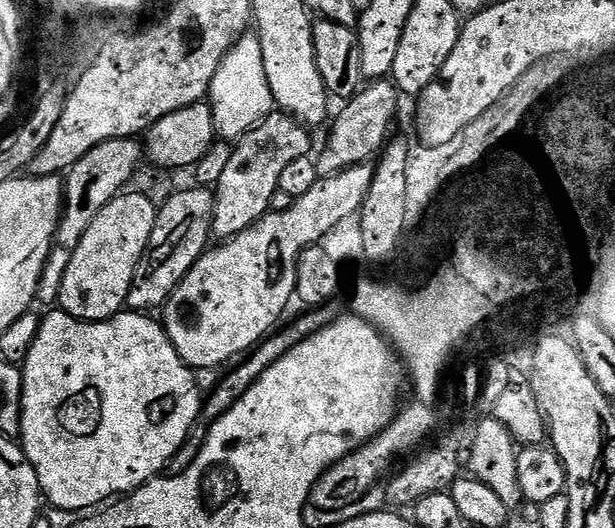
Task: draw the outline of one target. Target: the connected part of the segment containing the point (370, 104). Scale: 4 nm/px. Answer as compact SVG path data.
M382 78L366 83L356 96L344 101L342 108L345 109L338 114L337 121L335 116L332 121L333 129L325 140L325 149L321 156L316 157L317 168L322 176L334 176L357 164L372 161L385 148L391 136L389 127L397 116L397 98L399 91L396 84L392 79Z

